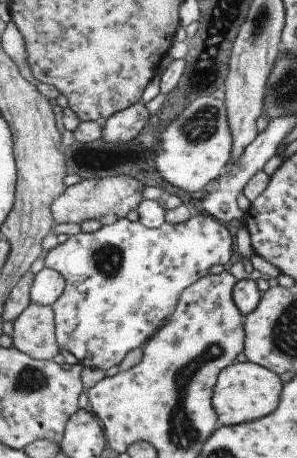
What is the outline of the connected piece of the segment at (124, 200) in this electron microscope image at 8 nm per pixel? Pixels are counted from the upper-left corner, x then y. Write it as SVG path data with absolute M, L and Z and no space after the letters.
M118 174L101 178L85 179L66 189L51 201L50 211L56 224L78 224L86 220L96 220L101 226L109 226L125 218L143 199L143 183L132 176Z

